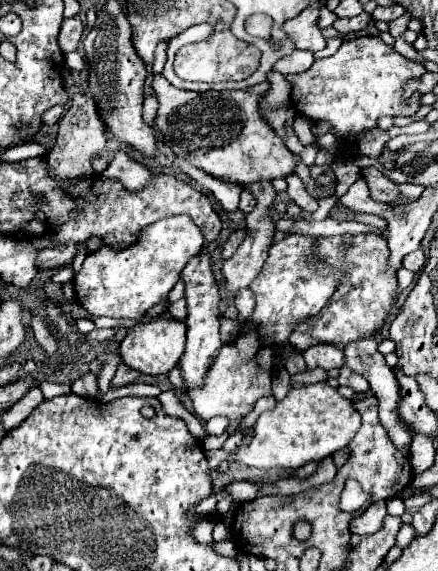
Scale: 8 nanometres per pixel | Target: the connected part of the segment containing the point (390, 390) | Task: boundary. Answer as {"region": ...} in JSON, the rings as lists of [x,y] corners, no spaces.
{"region":[[[376,334],[376,336],[372,336],[372,338],[358,340],[358,342],[350,342],[350,344],[344,348],[346,366],[368,380],[372,394],[378,398],[378,416],[380,416],[382,426],[386,428],[390,440],[394,440],[396,450],[398,450],[398,452],[408,452],[408,450],[410,450],[410,432],[402,426],[400,414],[398,414],[398,408],[400,408],[400,402],[402,402],[402,392],[400,392],[398,380],[396,380],[396,376],[394,376],[394,370],[384,362],[384,356],[376,350],[376,348],[378,348],[378,342],[380,342],[380,334]]]}

